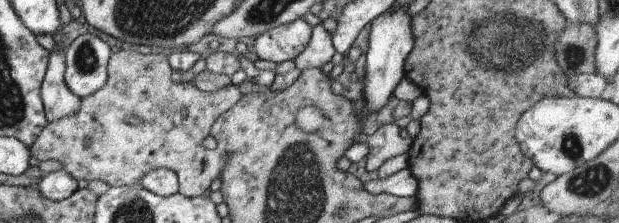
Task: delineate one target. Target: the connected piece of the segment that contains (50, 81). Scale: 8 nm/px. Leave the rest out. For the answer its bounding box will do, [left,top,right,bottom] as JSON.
[39,31,80,122]

